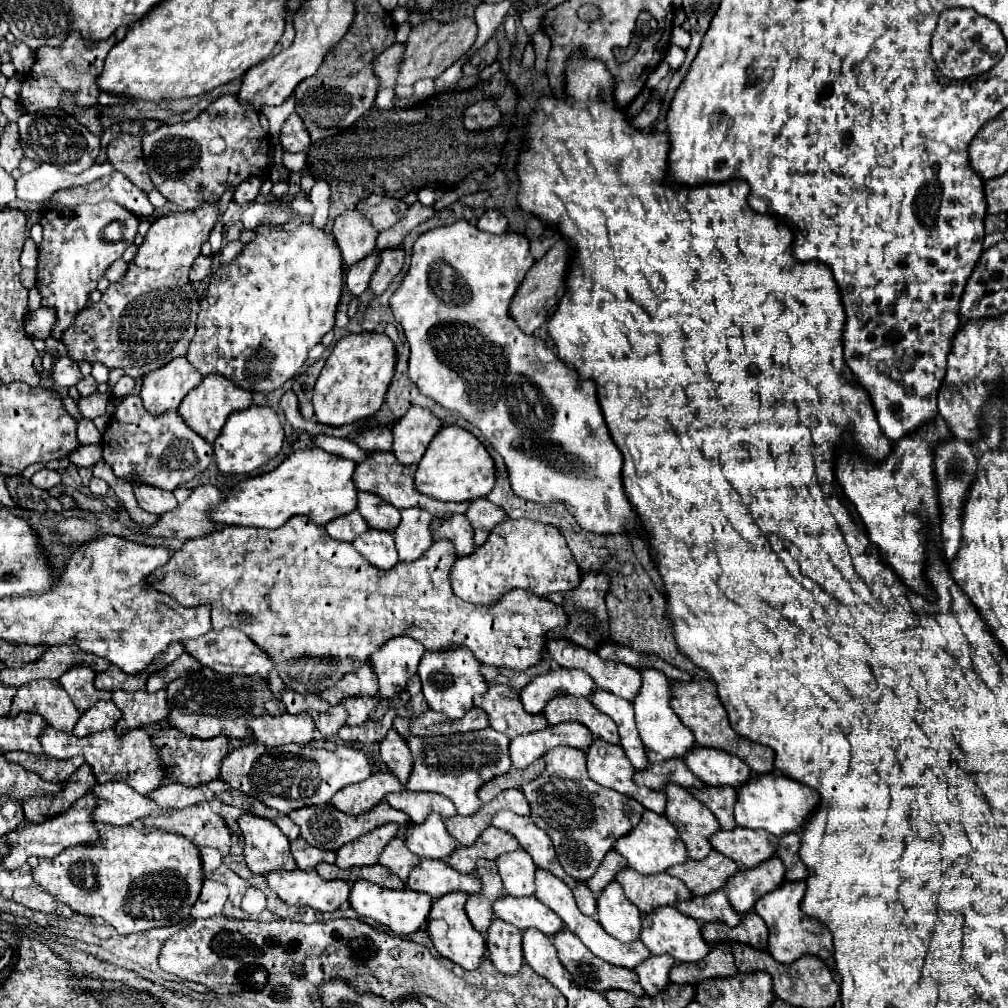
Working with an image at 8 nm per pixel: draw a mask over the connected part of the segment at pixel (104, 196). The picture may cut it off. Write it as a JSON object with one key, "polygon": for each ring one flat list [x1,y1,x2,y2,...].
{"polygon":[[112,172,110,176,104,176,88,186,78,186,78,188,68,188,68,190,58,190,52,196,54,206,78,206,84,202,98,204,102,200,114,200,138,218,150,218,154,214,154,206,148,202,146,194,134,186,124,174]]}

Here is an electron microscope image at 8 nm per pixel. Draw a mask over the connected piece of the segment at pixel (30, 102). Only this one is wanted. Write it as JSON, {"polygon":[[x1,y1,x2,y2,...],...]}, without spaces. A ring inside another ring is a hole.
{"polygon":[[70,34,58,48,42,46,36,50,36,62,28,76,24,78,22,92,20,92,20,104,26,112,40,112,46,108,56,108,56,96,62,90,76,90,76,100,82,106,96,106,98,96,100,96,100,86,98,86,98,76,102,72,104,58,108,50,116,44,116,38,110,36,108,40,100,40,94,44,84,42,78,34]]}

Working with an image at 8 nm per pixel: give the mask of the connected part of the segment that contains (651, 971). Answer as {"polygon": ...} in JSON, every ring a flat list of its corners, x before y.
{"polygon":[[662,954,662,956,650,956,640,966,634,968,646,994,656,994,670,982,668,970,672,964,674,964,674,958,668,954]]}

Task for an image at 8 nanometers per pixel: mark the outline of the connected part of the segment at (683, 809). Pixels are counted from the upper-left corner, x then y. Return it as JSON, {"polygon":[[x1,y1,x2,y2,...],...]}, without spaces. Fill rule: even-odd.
{"polygon":[[668,784,664,786,664,794,664,816,676,826,682,842,686,844,688,858,704,858,712,850,708,838,720,830,720,826,716,826,716,818,712,818,712,812,702,802,696,802,696,798,692,798,692,794,682,786]]}

